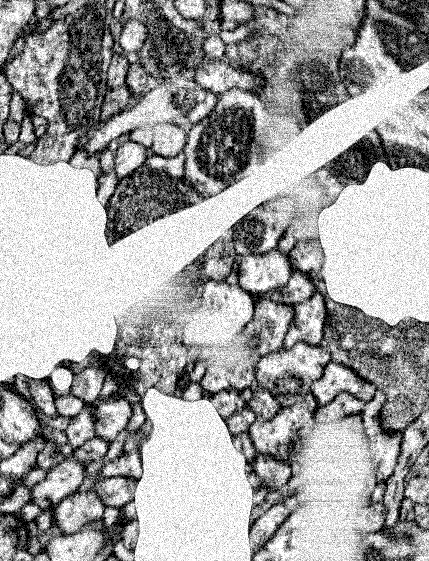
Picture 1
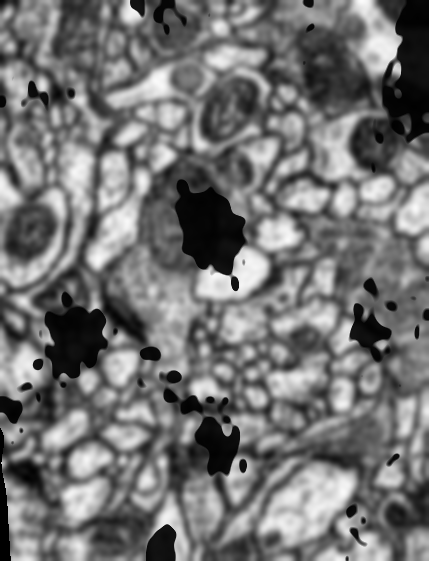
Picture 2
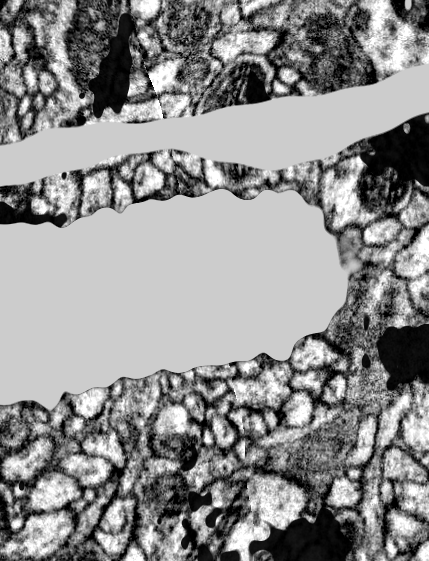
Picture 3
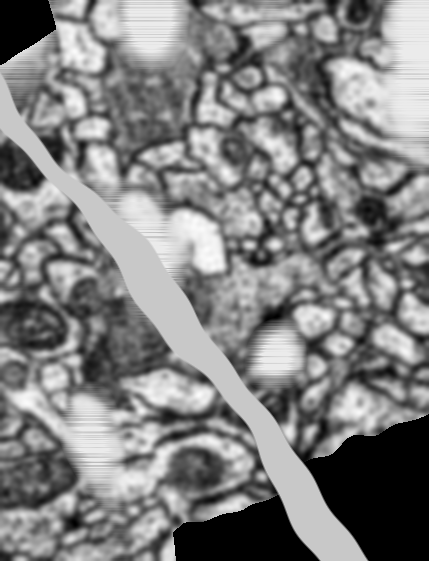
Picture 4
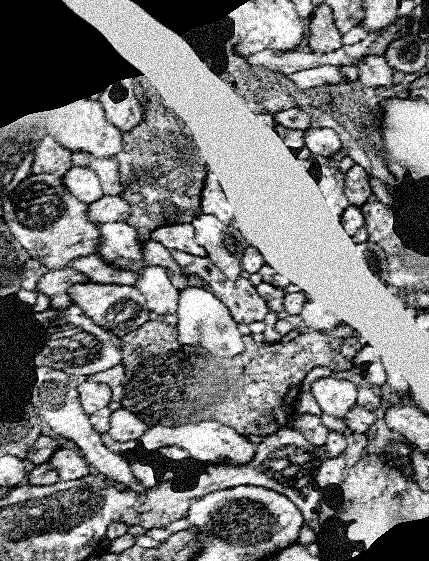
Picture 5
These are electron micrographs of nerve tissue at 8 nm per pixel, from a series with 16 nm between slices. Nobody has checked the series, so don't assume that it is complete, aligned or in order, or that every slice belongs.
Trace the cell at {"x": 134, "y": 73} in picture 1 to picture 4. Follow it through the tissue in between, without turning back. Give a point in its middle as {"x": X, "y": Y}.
{"x": 10, "y": 425}

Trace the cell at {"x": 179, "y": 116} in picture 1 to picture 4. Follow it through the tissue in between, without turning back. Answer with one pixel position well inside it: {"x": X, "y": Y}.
{"x": 17, "y": 378}

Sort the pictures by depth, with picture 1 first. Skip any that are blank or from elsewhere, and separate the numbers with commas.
1, 4, 2, 5, 3

